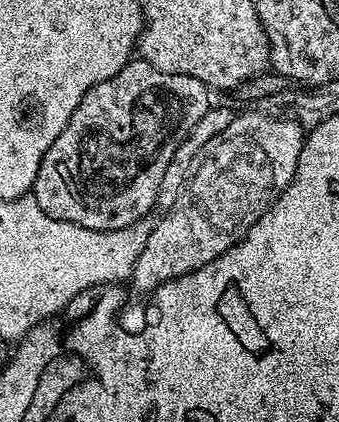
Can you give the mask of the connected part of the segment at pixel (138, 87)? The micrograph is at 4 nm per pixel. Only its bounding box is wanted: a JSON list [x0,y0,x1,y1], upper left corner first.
[33,59,213,231]

